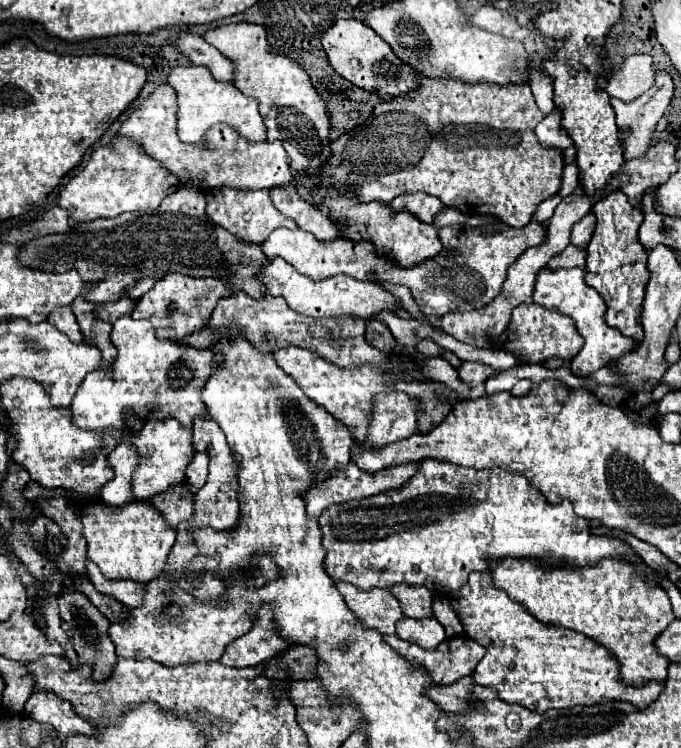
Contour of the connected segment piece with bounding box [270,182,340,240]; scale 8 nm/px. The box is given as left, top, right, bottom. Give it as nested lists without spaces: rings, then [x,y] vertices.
[[[292,182],[274,186],[270,190],[270,198],[278,212],[292,218],[298,224],[298,228],[314,234],[318,240],[340,238],[340,230],[334,224],[330,224],[330,218],[326,218],[314,204],[304,200],[292,186]]]

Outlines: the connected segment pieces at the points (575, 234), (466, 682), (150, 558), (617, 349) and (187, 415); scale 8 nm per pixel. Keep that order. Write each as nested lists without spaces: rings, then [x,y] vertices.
[[[590,212],[578,224],[574,224],[574,228],[572,228],[572,244],[586,248],[590,238],[592,238],[594,226],[596,226],[596,220],[594,220],[594,214]]]
[[[462,678],[450,686],[430,686],[426,696],[436,702],[444,712],[462,712],[468,708],[468,698],[472,694],[472,678]]]
[[[94,500],[82,508],[82,524],[88,558],[106,578],[130,578],[136,582],[154,580],[162,572],[176,540],[176,528],[168,526],[164,516],[158,514],[150,502],[130,502],[114,508],[102,500]]]
[[[562,268],[562,270],[542,270],[536,278],[536,286],[534,286],[534,302],[552,310],[558,310],[560,314],[572,318],[578,324],[578,332],[584,338],[584,346],[582,350],[574,356],[574,360],[570,362],[570,370],[576,376],[590,376],[592,372],[596,372],[598,368],[606,366],[610,360],[622,356],[624,352],[634,350],[634,340],[622,336],[618,330],[610,328],[604,322],[604,312],[606,312],[606,304],[602,302],[602,298],[596,294],[594,288],[586,286],[584,282],[584,268]]]
[[[122,316],[114,322],[112,340],[118,348],[112,374],[102,368],[90,372],[72,400],[74,424],[78,428],[92,430],[96,434],[104,434],[106,430],[124,430],[126,408],[130,408],[136,418],[146,422],[176,418],[188,428],[192,428],[196,418],[208,418],[200,392],[218,354],[210,348],[196,350],[184,348],[172,340],[160,340],[156,338],[150,322],[134,320],[130,316]]]

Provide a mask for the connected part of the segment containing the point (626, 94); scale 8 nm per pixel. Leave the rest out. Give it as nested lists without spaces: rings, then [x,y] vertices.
[[[638,54],[628,56],[622,66],[610,68],[606,76],[600,76],[598,86],[606,90],[610,96],[622,98],[624,102],[632,102],[642,96],[654,84],[652,56]]]

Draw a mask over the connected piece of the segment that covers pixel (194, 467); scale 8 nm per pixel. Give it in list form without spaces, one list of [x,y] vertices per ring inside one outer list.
[[[196,454],[194,462],[186,470],[186,482],[190,484],[190,490],[196,494],[208,480],[208,456],[206,454]]]

